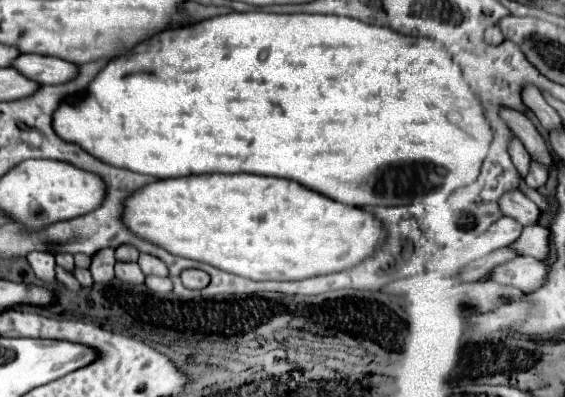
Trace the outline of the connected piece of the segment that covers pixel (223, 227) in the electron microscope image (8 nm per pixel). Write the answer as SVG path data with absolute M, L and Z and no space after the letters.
M202 174L168 178L142 186L124 200L124 226L174 256L206 262L218 270L250 280L302 280L360 264L384 240L382 224L354 206L330 202L296 182L252 174Z

